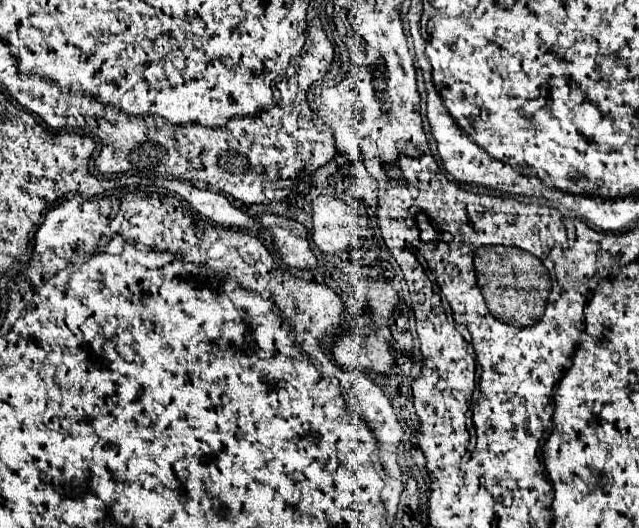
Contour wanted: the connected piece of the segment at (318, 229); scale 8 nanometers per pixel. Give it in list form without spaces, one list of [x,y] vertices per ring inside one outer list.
[[[318,195],[312,199],[312,241],[324,253],[346,249],[358,229],[358,213],[348,203],[330,195]]]

